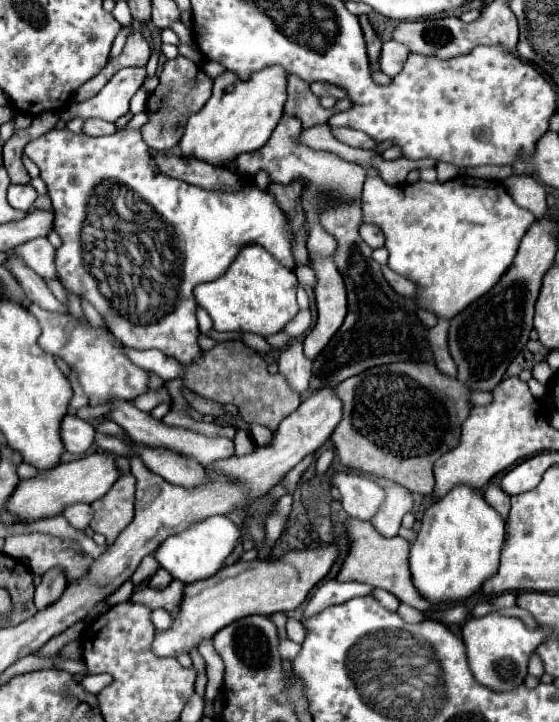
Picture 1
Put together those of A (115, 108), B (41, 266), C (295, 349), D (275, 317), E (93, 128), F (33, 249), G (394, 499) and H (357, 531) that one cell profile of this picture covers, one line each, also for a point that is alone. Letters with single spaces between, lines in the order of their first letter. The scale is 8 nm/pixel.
A
B F
C
D
E
G
H

